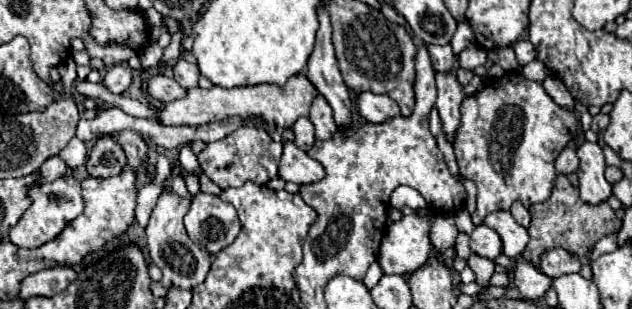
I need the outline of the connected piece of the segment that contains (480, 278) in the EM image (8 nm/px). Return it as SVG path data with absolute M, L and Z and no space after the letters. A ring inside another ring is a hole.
M472 253L472 255L468 257L468 267L476 273L476 283L480 285L480 293L484 293L486 287L490 285L488 279L490 279L490 275L494 273L494 261Z

